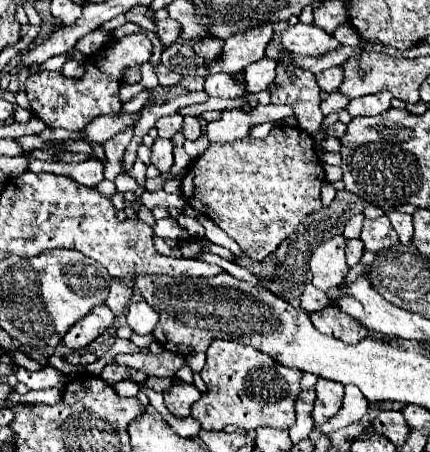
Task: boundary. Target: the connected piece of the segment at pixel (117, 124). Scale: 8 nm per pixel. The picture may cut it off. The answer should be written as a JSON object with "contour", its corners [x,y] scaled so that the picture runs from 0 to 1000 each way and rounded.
{"contour":[[[326,250],[316,254],[242,254],[242,259],[223,259],[209,277],[200,277],[195,299],[205,312],[223,312],[223,316],[247,316],[247,308],[265,303],[265,294],[284,290],[288,281],[298,281],[302,272],[312,272],[312,263],[326,263]]]}

